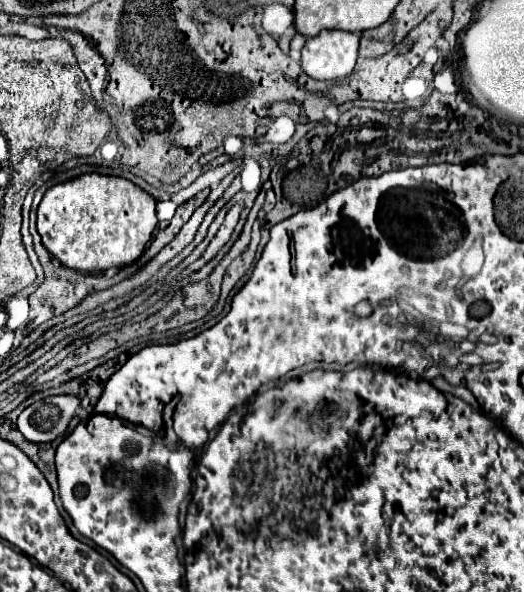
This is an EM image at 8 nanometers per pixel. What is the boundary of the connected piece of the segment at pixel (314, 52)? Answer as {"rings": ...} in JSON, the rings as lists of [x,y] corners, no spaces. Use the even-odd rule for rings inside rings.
{"rings":[[[323,29],[319,35],[309,37],[305,47],[301,49],[301,63],[303,71],[319,81],[329,81],[329,79],[339,79],[351,75],[355,61],[357,61],[357,51],[359,51],[359,35],[349,33],[349,31],[339,31],[339,29]]]}

